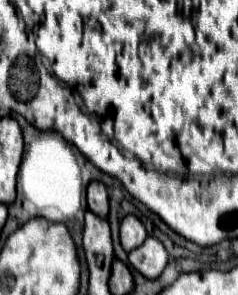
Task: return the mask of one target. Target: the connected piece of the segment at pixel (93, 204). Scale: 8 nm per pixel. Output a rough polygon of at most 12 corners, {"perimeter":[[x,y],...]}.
{"perimeter":[[100,181],[88,185],[88,209],[108,215],[108,191]]}

